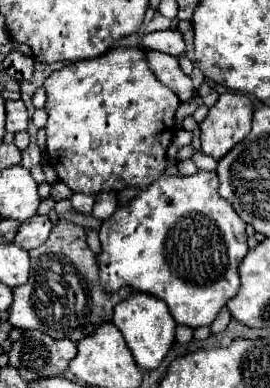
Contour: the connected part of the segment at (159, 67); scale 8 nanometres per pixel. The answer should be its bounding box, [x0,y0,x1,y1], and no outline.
[146,50,194,102]

